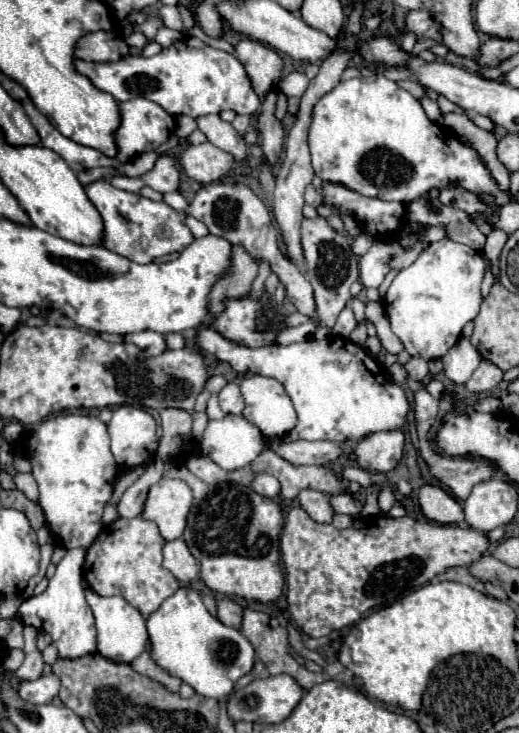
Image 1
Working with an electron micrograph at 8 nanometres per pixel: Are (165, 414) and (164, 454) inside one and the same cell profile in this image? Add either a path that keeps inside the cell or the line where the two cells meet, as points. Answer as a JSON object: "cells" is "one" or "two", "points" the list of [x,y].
{"cells":"one","points":[[165,449]]}

